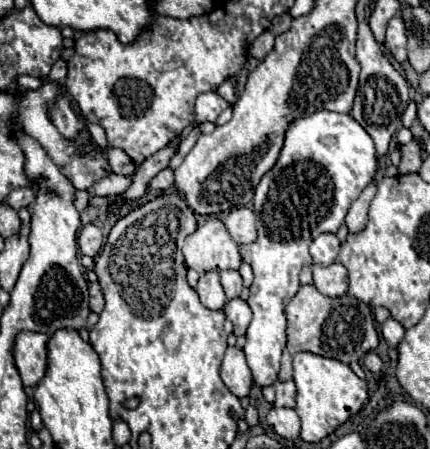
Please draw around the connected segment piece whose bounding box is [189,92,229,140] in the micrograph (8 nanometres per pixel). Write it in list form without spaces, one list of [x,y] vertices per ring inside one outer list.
[[[205,92],[201,96],[197,96],[197,102],[195,102],[195,126],[193,130],[189,132],[189,138],[191,140],[197,140],[199,138],[199,124],[201,122],[215,122],[217,116],[227,108],[229,104],[217,94],[217,92]]]

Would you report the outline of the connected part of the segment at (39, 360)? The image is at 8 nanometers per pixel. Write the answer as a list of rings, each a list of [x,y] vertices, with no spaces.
[[[21,332],[15,338],[15,364],[25,386],[37,386],[47,372],[47,334]]]

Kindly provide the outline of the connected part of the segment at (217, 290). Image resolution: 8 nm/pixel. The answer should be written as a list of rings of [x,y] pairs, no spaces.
[[[205,272],[199,278],[199,284],[197,284],[195,290],[197,290],[201,302],[211,310],[221,310],[225,306],[225,302],[227,302],[227,296],[223,292],[223,286],[219,282],[217,272]]]

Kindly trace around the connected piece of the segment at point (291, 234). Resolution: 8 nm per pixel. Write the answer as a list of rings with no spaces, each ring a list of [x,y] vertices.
[[[321,110],[289,126],[277,164],[255,188],[253,206],[259,236],[253,244],[239,246],[239,252],[255,274],[247,300],[253,310],[253,320],[247,328],[247,344],[243,350],[257,386],[267,386],[277,380],[281,352],[285,348],[284,308],[300,287],[297,276],[301,268],[311,264],[309,246],[313,236],[323,232],[337,234],[351,202],[373,182],[377,166],[375,142],[363,126],[349,114]]]

